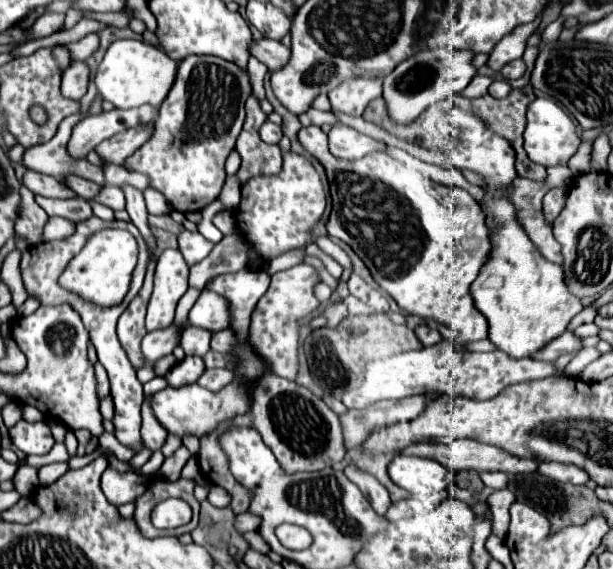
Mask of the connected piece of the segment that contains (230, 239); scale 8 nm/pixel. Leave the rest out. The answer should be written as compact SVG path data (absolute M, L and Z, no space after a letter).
M236 233L226 235L220 243L214 245L214 249L204 261L190 267L188 284L202 291L204 283L212 275L232 273L232 271L242 269L244 265L246 265L246 241Z

